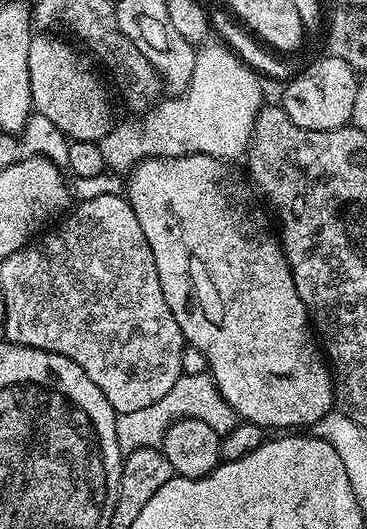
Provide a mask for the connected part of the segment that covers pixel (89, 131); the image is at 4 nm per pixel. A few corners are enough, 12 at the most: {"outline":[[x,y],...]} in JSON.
{"outline":[[29,43],[34,112],[72,141],[113,124],[107,89],[70,45]]}

